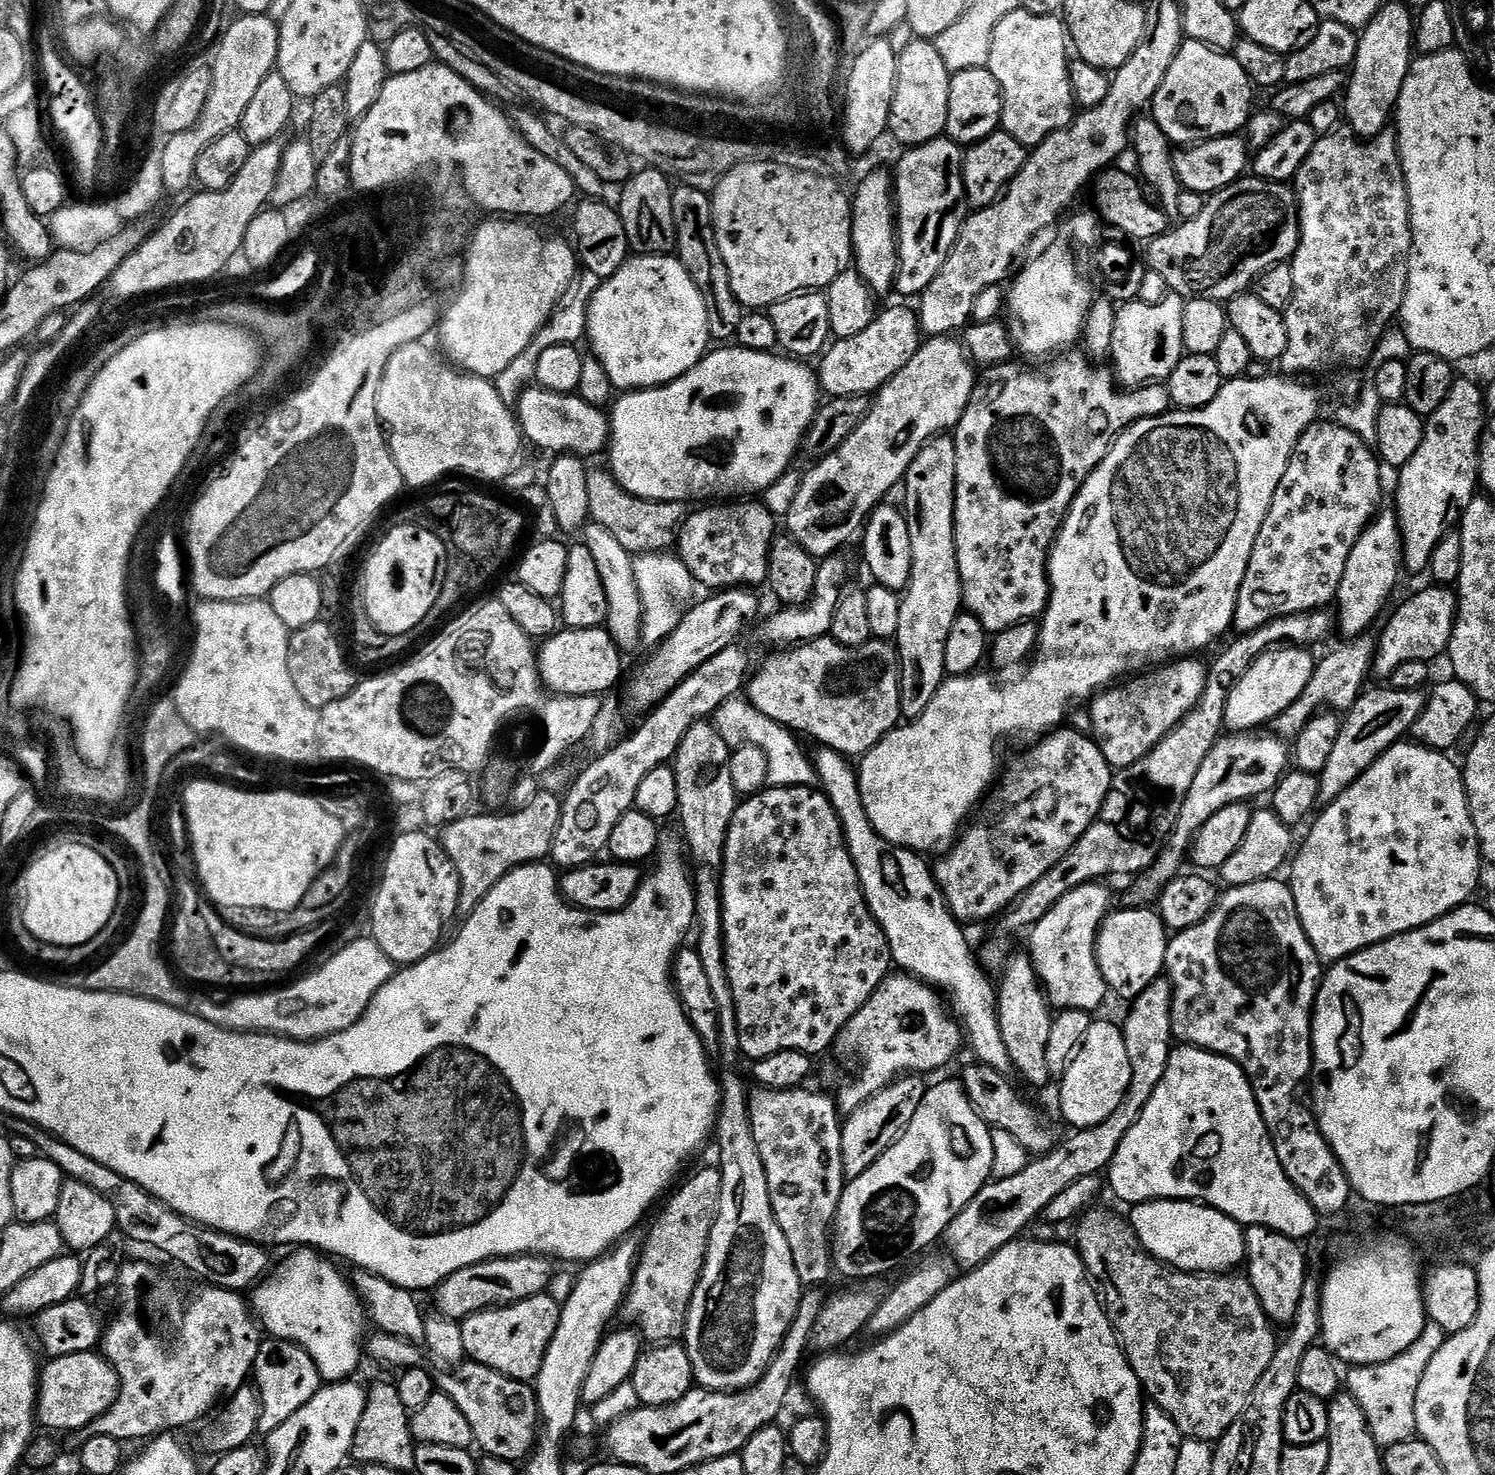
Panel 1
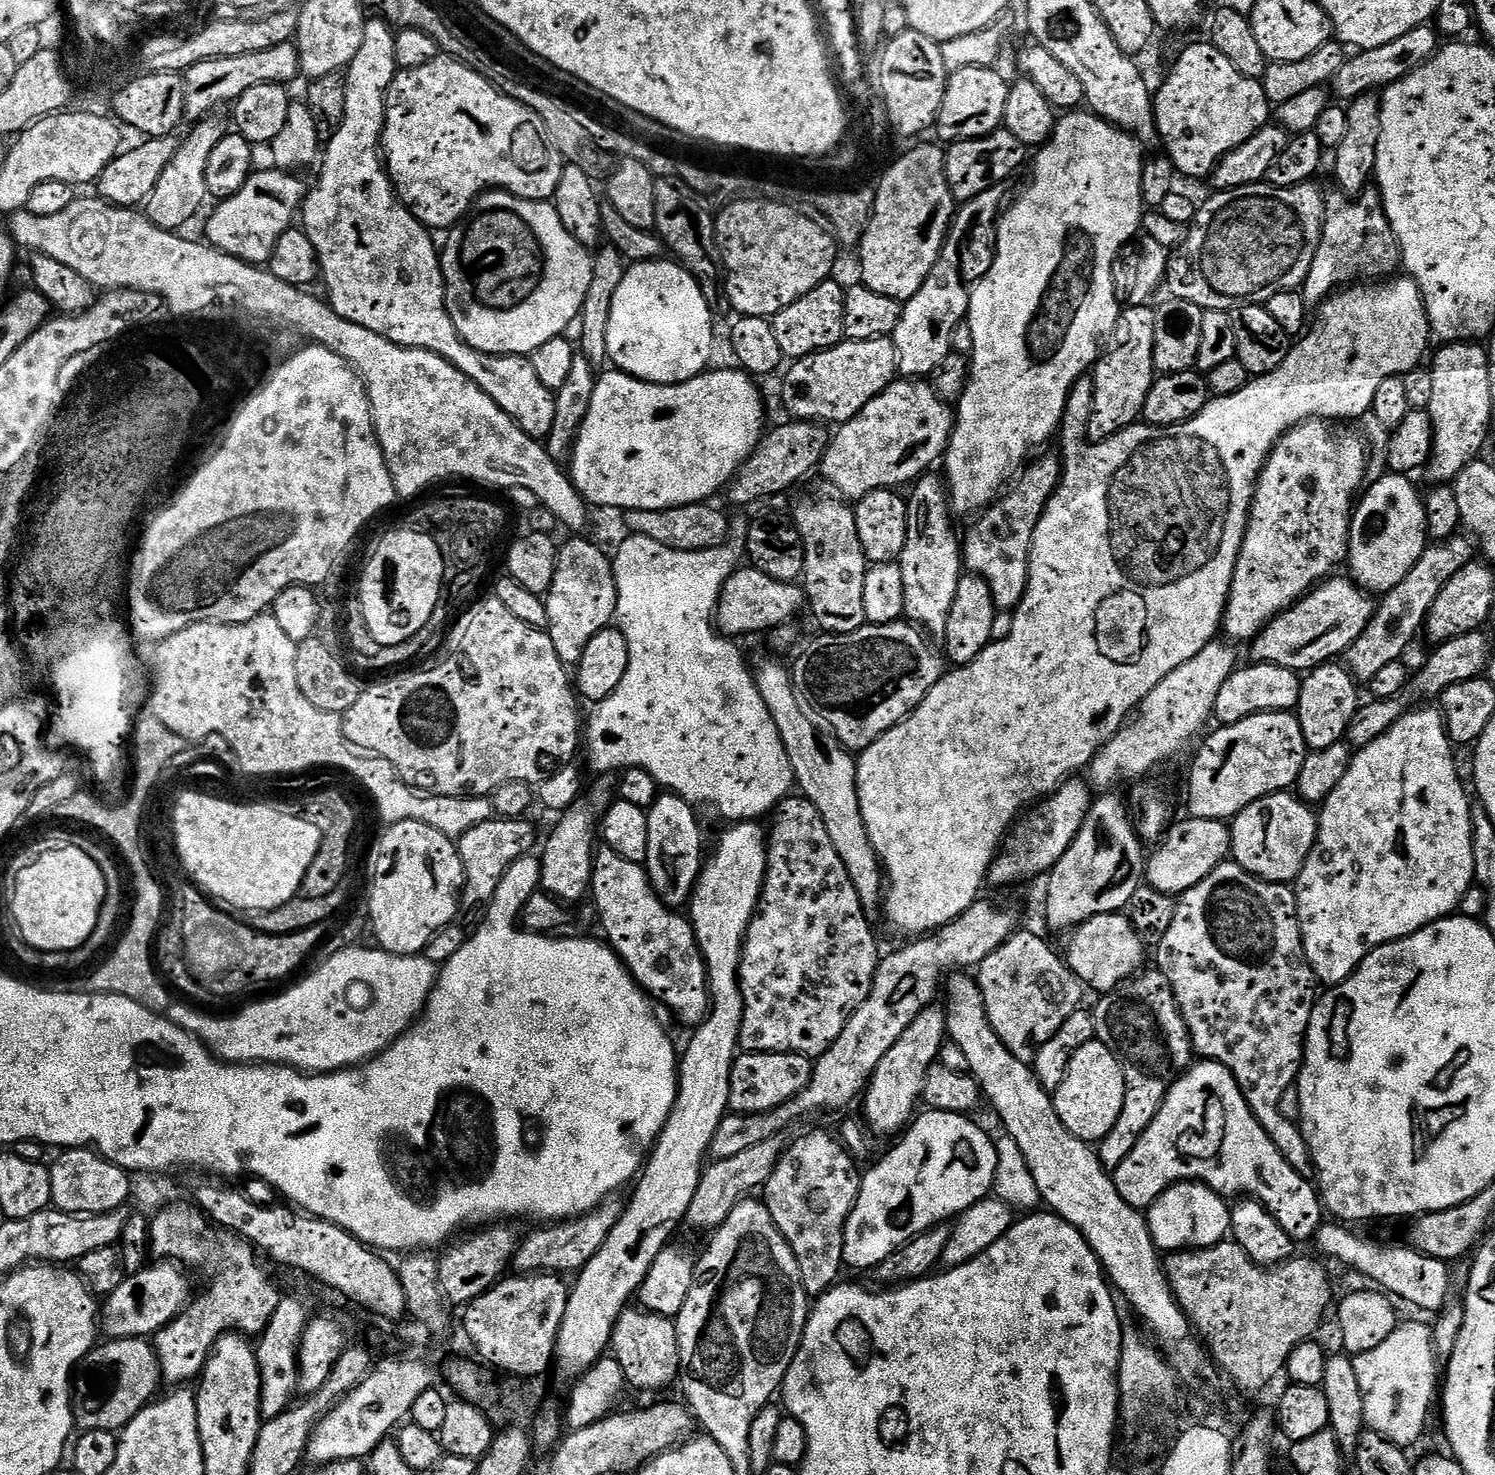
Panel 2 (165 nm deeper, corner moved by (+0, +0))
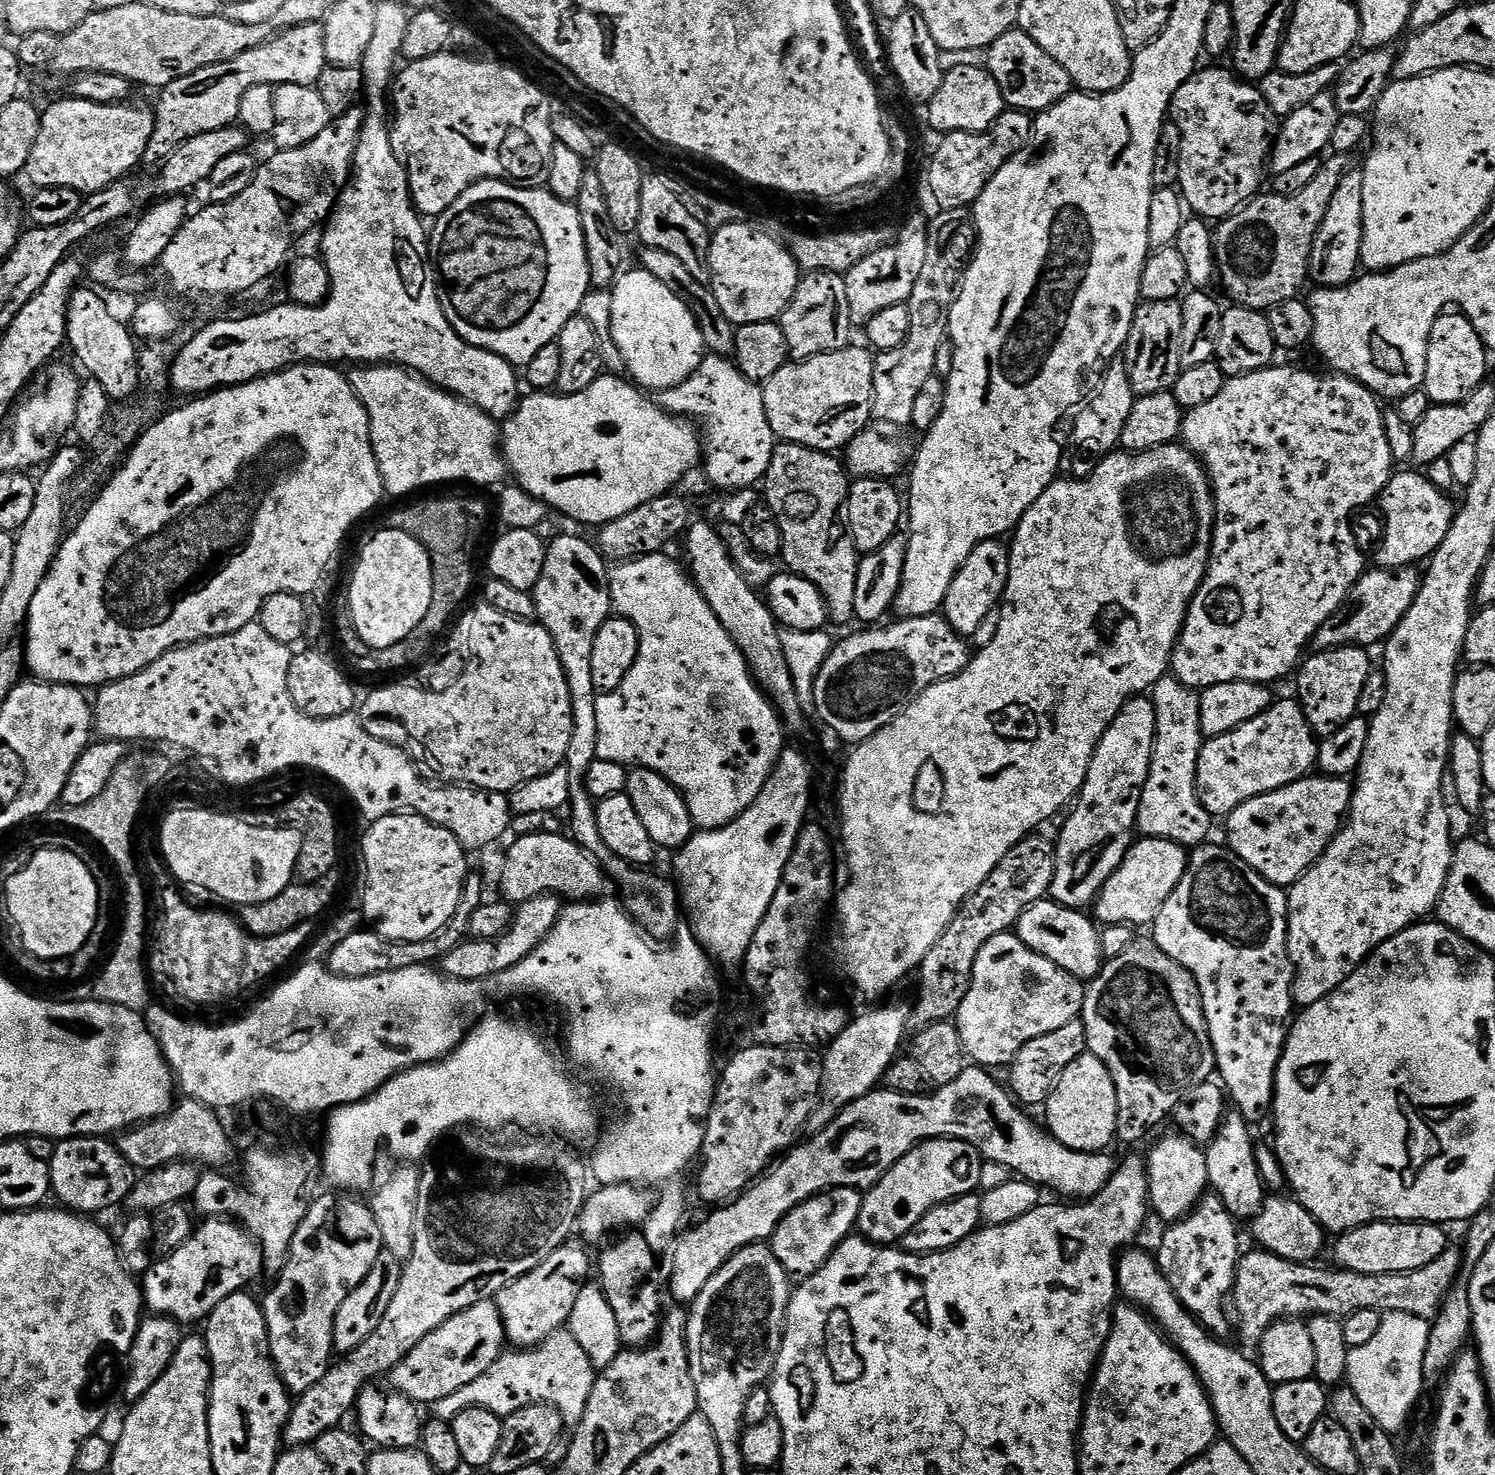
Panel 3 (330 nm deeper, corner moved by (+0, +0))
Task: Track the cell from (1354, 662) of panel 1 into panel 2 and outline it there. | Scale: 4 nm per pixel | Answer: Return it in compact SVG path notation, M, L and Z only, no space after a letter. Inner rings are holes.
M1457 534L1450 540L1429 543L1422 558L1414 562L1410 574L1406 574L1406 578L1402 578L1394 590L1383 593L1366 630L1358 634L1358 642L1349 646L1346 653L1346 667L1357 681L1370 682L1388 663L1405 659L1404 651L1411 646L1416 631L1419 633L1423 629L1430 606L1434 606L1434 598L1442 594L1446 582L1450 582L1450 578L1454 578L1462 566L1473 563L1475 556L1472 555L1475 552L1477 555L1477 545L1464 534Z

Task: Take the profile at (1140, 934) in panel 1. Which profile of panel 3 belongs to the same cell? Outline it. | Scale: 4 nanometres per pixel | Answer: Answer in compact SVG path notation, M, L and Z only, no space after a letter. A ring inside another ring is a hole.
M1051 898L1034 902L1018 918L1014 929L1030 950L1042 954L1042 958L1050 958L1054 966L1066 970L1081 982L1091 982L1106 963L1104 947L1100 941L1101 929L1091 915L1085 914L1079 908L1068 908L1065 904L1057 904Z

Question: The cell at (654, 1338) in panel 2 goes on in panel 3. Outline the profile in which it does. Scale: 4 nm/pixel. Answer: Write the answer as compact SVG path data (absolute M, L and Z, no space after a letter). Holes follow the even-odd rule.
M628 1230L621 1240L613 1239L608 1249L600 1256L600 1281L598 1287L610 1302L610 1310L614 1310L614 1322L618 1322L620 1343L625 1349L639 1350L647 1348L656 1338L662 1323L662 1307L660 1308L660 1268L656 1265L658 1253L646 1242L643 1231Z

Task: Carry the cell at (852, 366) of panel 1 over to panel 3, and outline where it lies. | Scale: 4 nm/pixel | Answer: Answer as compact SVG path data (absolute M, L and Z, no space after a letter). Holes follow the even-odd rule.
M856 347L786 363L763 385L766 418L781 441L836 454L869 427L876 361L867 347Z

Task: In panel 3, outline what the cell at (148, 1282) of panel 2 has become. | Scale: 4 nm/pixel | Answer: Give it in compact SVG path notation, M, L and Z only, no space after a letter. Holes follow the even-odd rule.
M208 1218L197 1227L185 1244L178 1246L178 1250L174 1250L169 1256L157 1259L142 1277L142 1304L149 1313L168 1316L184 1326L195 1320L204 1322L226 1298L243 1291L248 1286L246 1284L258 1274L261 1275L262 1271L263 1256L259 1245L245 1229L226 1218Z

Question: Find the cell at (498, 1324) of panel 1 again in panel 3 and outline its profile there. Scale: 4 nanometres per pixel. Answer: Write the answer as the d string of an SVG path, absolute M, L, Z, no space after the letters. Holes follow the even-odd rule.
M575 1242L562 1245L561 1248L550 1253L542 1263L534 1266L534 1270L530 1270L524 1276L519 1276L514 1282L507 1284L501 1292L496 1293L494 1299L504 1323L504 1335L509 1345L520 1350L535 1348L550 1334L561 1331L567 1325L568 1319L572 1316L574 1310L574 1302L578 1302L580 1289L585 1287L586 1284L584 1275L588 1272L587 1250L589 1251L589 1249L584 1248L579 1248Z

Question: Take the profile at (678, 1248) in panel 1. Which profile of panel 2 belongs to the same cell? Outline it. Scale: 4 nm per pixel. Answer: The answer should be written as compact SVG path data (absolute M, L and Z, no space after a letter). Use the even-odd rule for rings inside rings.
M780 1133L758 1143L749 1150L734 1154L732 1158L711 1161L703 1169L698 1182L698 1190L694 1190L694 1202L690 1202L687 1227L701 1228L705 1234L719 1228L722 1222L726 1222L730 1210L734 1206L738 1206L740 1200L751 1197L755 1193L752 1192L755 1188L756 1191L763 1189L787 1145L787 1135Z

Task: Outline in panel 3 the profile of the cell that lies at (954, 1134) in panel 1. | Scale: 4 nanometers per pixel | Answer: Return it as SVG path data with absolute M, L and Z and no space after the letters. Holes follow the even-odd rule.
M925 1140L910 1149L875 1186L867 1189L861 1206L859 1231L871 1243L881 1246L895 1245L907 1232L914 1230L920 1219L930 1210L934 1210L934 1206L945 1204L959 1196L973 1195L980 1188L984 1165L980 1151L964 1140Z

